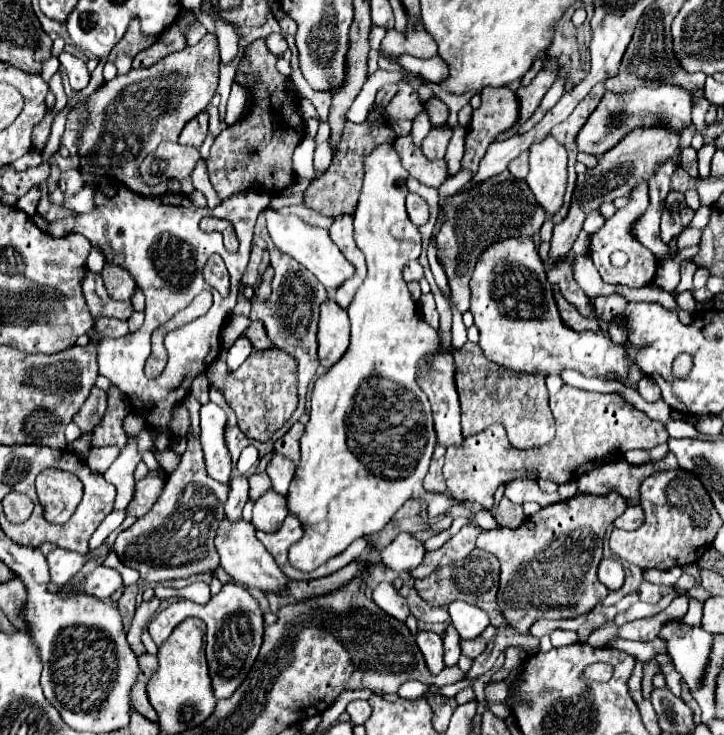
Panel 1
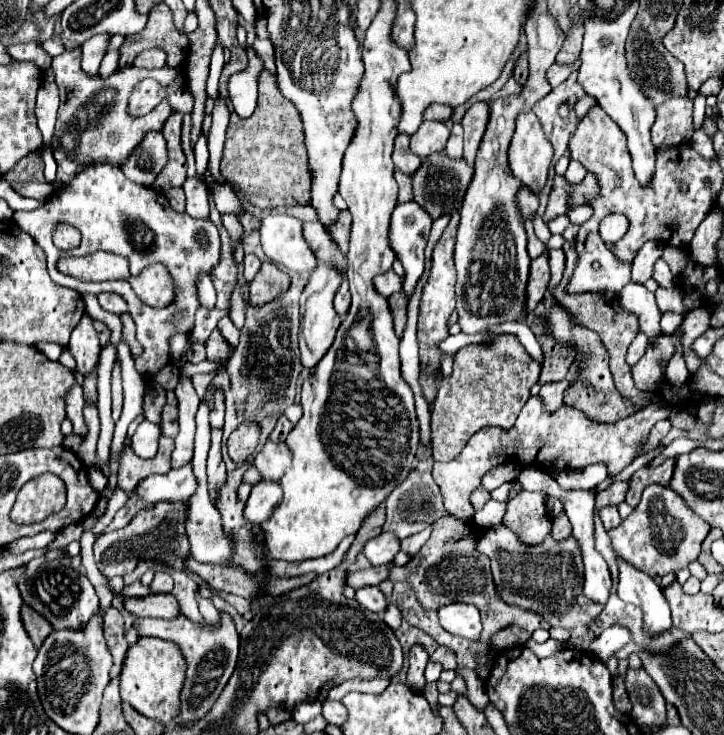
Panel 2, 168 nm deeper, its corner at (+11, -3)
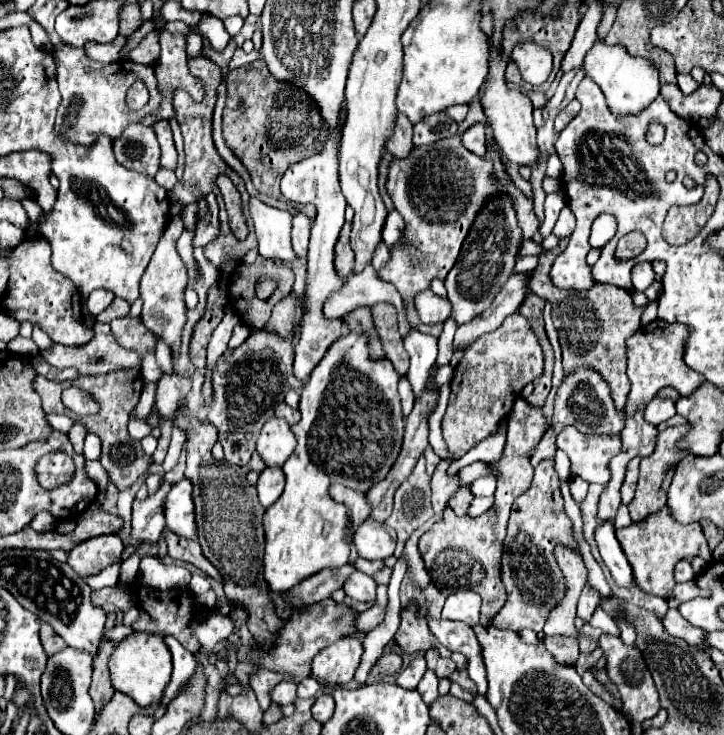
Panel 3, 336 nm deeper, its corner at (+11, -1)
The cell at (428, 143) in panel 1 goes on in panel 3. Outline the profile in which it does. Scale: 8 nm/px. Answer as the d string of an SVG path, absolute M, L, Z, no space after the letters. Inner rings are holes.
M434 113L414 125L414 147L432 145L434 141L456 135L456 131L458 131L458 125L454 119L450 119L444 113Z

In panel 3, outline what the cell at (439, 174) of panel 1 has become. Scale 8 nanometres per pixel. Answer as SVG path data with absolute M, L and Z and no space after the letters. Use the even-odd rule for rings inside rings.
M398 113L398 123L392 133L392 139L388 141L388 153L392 153L396 159L406 159L412 151L412 123L408 117Z

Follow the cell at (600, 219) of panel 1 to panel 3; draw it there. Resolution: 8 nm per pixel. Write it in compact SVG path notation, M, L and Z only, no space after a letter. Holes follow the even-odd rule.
M458 135L436 141L428 147L414 147L408 159L394 159L390 165L386 189L396 205L396 211L406 221L404 233L410 247L398 245L396 249L392 249L392 259L380 271L380 277L384 281L392 281L392 285L396 285L400 295L408 301L408 321L422 333L440 337L442 325L424 325L416 313L414 297L430 289L430 283L434 279L446 279L460 253L460 241L464 241L472 225L472 217L476 217L480 205L484 205L488 197L494 197L500 191L512 193L512 197L516 197L516 213L520 217L520 227L526 239L530 239L540 227L540 219L532 209L532 201L524 193L520 193L520 189L496 183L490 171L490 161L464 149Z

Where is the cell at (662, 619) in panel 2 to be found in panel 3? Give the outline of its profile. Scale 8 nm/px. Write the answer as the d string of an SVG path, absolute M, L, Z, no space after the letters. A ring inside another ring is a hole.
M600 523L596 527L596 543L600 549L600 555L610 569L614 581L618 587L636 587L636 579L632 573L632 567L614 535L612 523Z

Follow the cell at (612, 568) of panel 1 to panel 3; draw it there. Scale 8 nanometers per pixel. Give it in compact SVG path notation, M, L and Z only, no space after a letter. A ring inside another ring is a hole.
M586 581L578 601L576 616L588 624L601 599L602 597L598 595L598 591L594 587L590 587L590 583Z

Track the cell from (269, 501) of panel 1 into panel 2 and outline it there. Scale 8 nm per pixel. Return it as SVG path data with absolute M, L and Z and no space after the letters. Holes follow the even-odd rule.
M262 479L260 483L256 483L252 487L252 493L248 497L248 505L244 509L244 519L260 525L264 523L272 511L278 507L282 499L282 487L278 481L270 481L270 479Z

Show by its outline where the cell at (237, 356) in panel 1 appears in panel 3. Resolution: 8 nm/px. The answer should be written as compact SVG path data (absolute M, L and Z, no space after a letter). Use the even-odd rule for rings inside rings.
M182 479L172 487L166 501L166 525L170 531L184 539L196 539L196 511L194 511L194 499L192 499L192 481Z

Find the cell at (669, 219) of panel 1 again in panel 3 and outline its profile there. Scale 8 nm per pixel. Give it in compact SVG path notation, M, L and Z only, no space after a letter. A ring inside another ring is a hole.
M640 261L632 269L632 285L636 291L644 291L654 281L654 277L656 277L656 273L654 273L650 261Z

